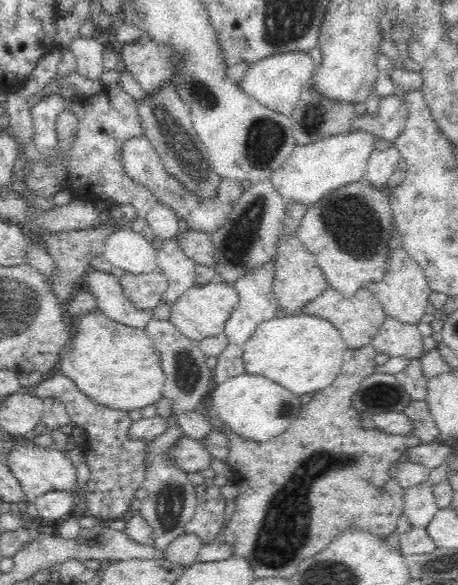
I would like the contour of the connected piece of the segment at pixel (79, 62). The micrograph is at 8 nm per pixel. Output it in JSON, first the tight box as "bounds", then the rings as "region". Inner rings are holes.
{"bounds":[69,34,106,82],"region":[[[77,34],[69,44],[76,61],[76,71],[83,78],[101,82],[101,74],[106,71],[103,67],[104,45],[106,44],[99,34],[91,38]]]}

